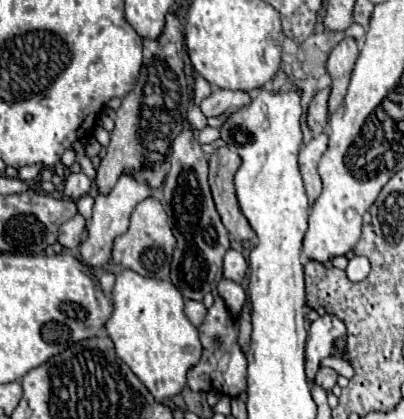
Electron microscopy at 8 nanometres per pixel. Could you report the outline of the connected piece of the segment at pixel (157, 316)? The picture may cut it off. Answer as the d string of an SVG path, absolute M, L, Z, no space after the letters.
M122 270L116 276L116 284L112 288L112 314L106 322L106 332L114 342L116 354L130 366L130 370L142 380L142 384L152 392L152 396L160 402L172 398L186 384L186 370L196 364L200 358L202 346L198 340L198 330L190 324L184 314L184 300L178 288L172 282L158 278L144 278L132 270Z

